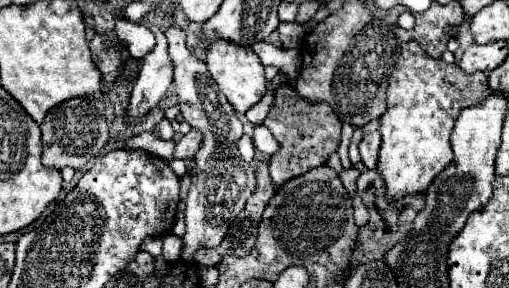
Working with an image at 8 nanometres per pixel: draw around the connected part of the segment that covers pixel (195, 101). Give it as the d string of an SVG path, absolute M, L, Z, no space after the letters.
M171 26L165 36L169 42L169 56L175 64L173 86L181 114L191 128L203 132L203 142L199 152L195 154L195 166L191 170L189 196L185 200L187 232L183 236L185 250L181 258L191 262L193 254L199 248L215 248L221 244L225 232L229 230L229 224L239 216L239 212L245 208L247 198L257 190L257 178L255 168L247 164L237 152L237 142L243 136L243 126L237 118L237 112L215 86L215 80L211 78L207 66L187 50L185 32L179 26Z

